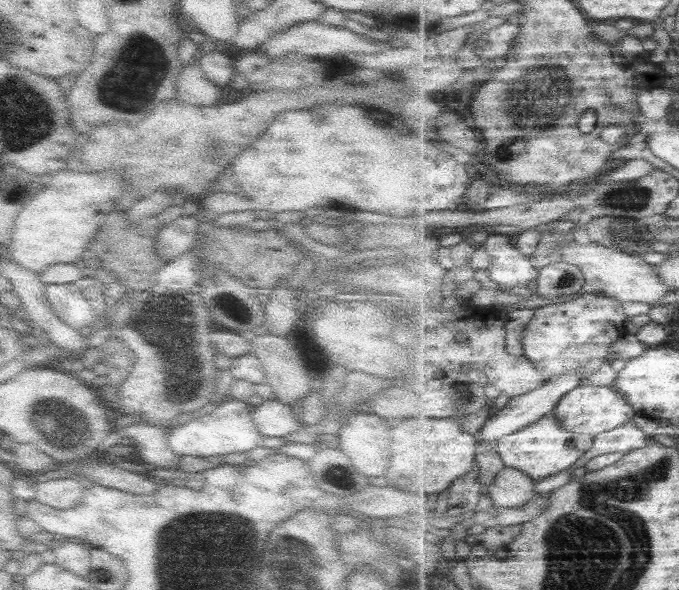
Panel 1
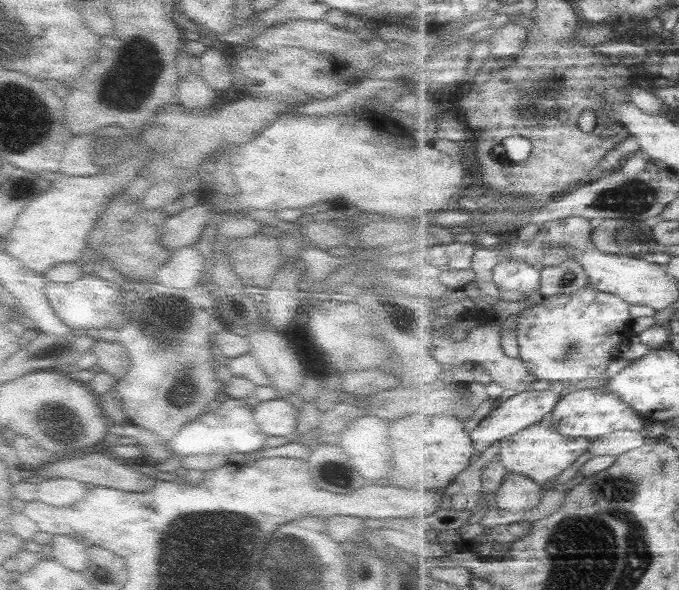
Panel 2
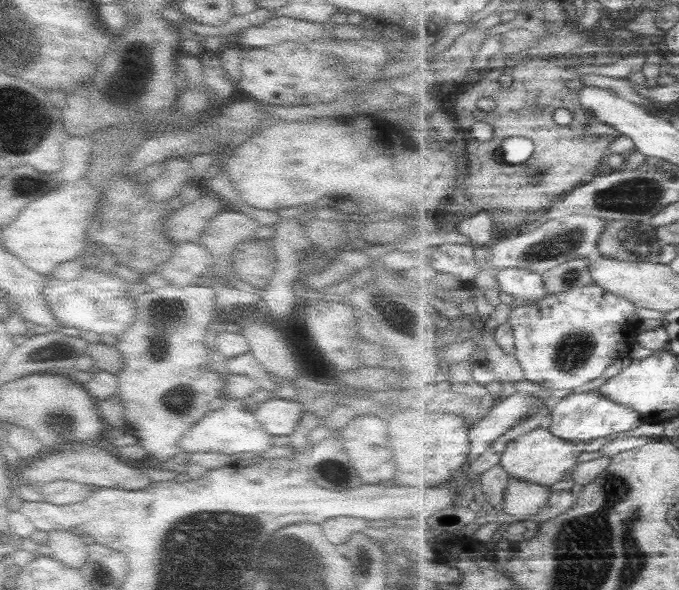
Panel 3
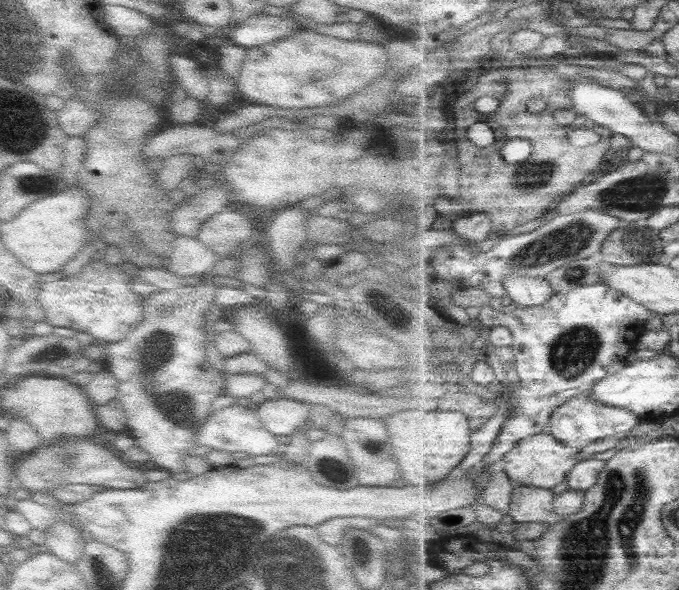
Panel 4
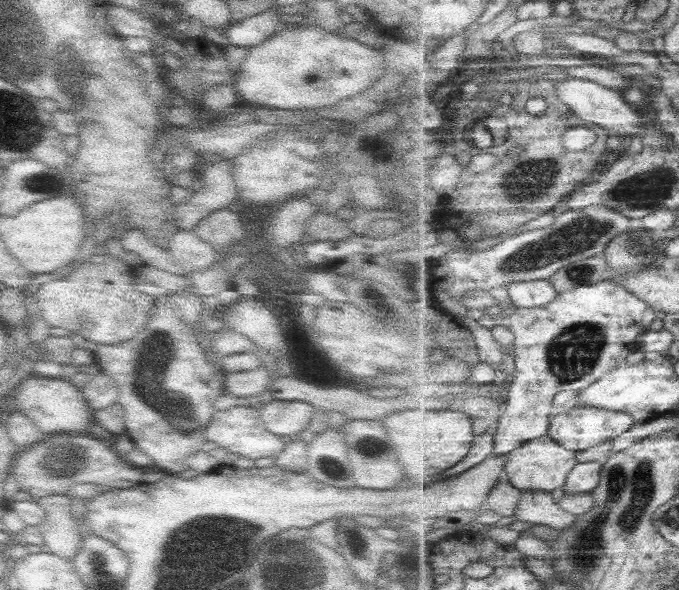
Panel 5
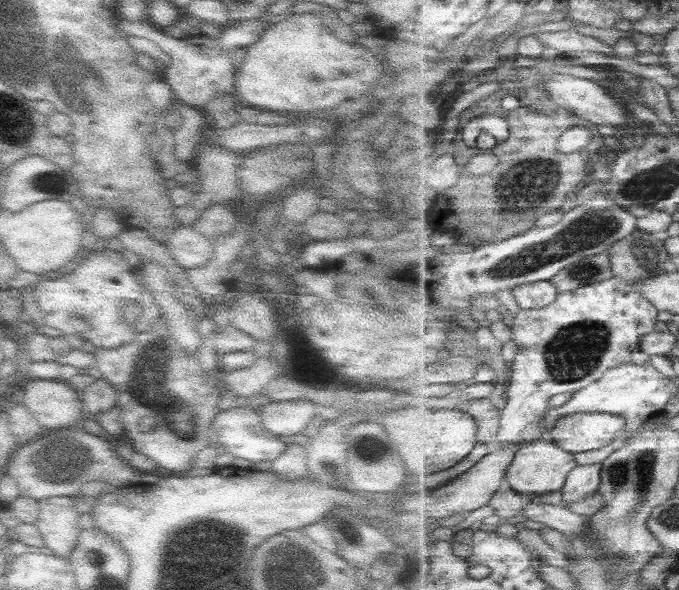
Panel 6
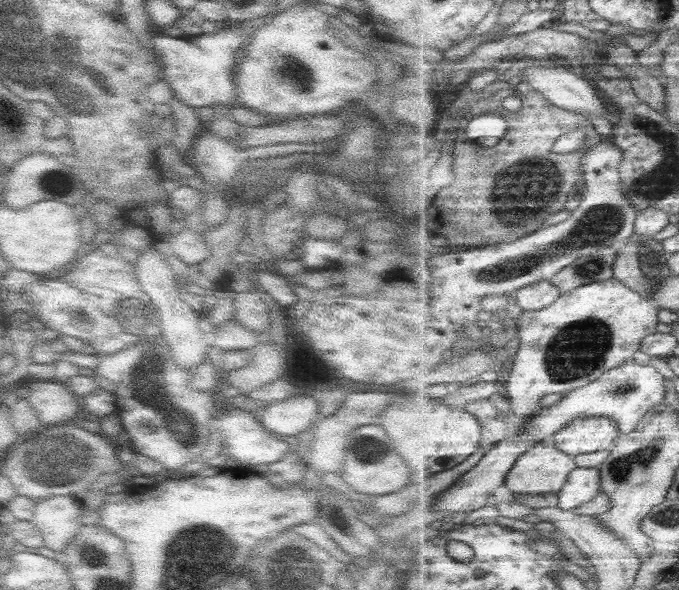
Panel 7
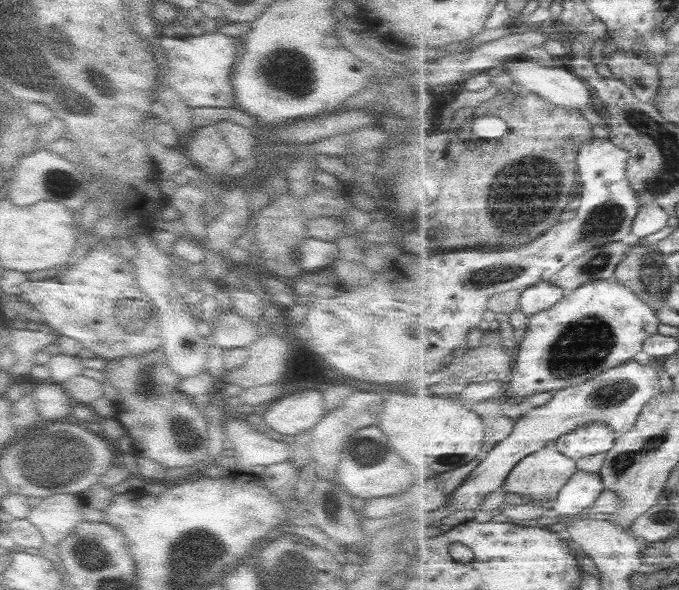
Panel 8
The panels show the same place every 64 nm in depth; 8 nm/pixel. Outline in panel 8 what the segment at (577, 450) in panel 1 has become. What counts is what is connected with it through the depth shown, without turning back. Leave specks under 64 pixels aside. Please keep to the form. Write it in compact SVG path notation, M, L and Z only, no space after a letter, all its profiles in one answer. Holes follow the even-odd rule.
M543 448L541 451L526 456L517 464L508 475L504 489L508 493L527 497L532 502L535 502L535 500L543 502L547 502L547 500L554 501L558 497L559 491L571 480L571 477L577 471L579 470L577 470L575 459L559 452L556 448Z

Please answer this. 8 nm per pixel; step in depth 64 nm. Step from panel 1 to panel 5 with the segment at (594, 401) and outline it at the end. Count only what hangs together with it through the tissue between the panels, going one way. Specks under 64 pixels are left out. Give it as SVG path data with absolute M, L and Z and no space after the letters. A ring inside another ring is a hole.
M570 403L554 413L548 436L557 441L563 448L574 451L585 450L625 434L627 430L631 430L631 426L635 423L635 419L623 411L612 411L611 409L597 408L591 405L573 405Z

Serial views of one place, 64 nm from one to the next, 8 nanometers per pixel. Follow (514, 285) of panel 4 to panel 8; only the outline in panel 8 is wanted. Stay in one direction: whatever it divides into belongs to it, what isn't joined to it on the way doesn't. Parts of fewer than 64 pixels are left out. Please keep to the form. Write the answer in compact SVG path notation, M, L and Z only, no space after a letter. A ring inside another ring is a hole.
M541 282L541 284L535 284L531 288L527 288L523 294L521 294L521 300L519 300L519 310L523 312L527 317L537 315L543 310L549 310L551 306L555 306L565 298L567 292L561 290L551 284L551 282Z

